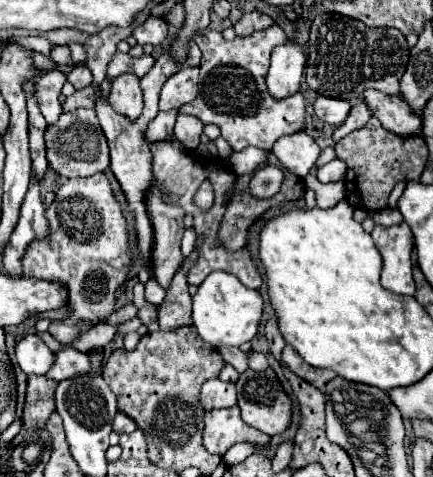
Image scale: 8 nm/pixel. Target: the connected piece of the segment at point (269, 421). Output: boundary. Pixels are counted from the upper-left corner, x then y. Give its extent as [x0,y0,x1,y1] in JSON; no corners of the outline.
[236,368,290,436]

